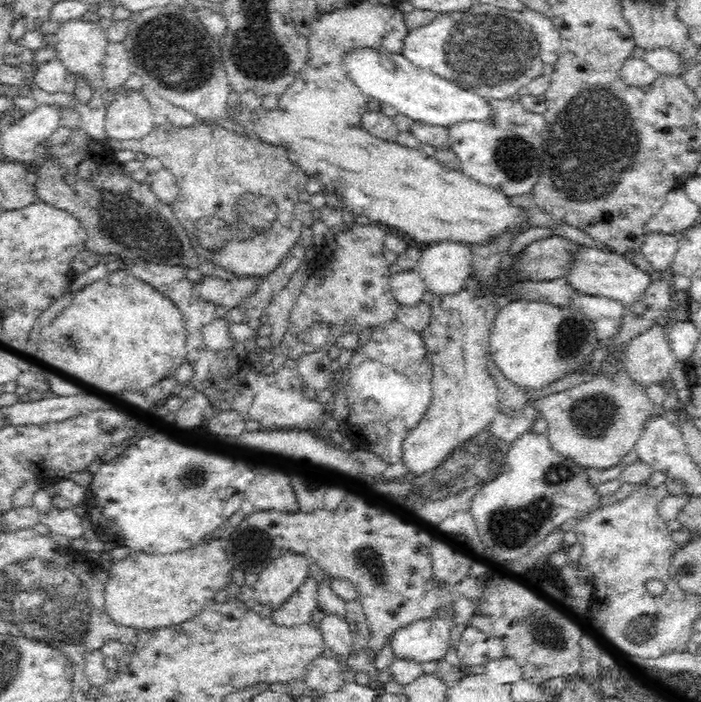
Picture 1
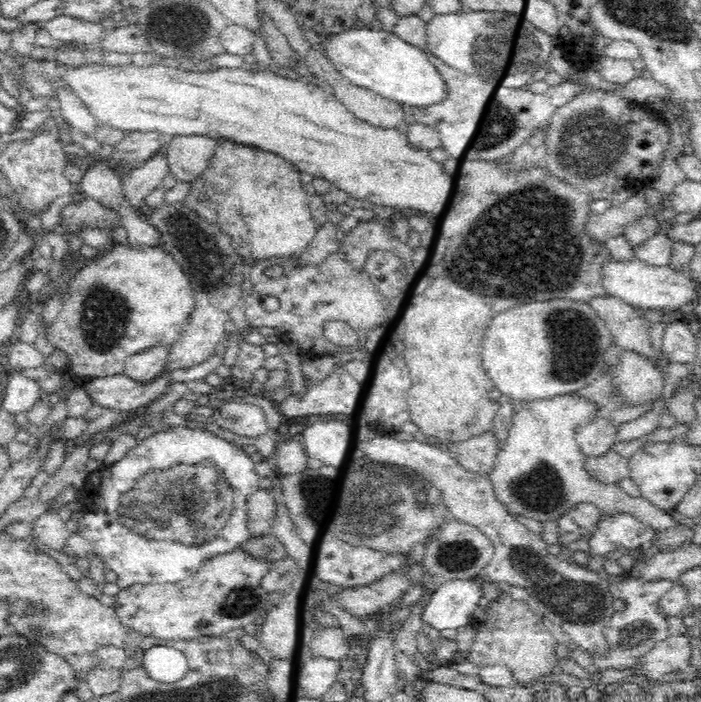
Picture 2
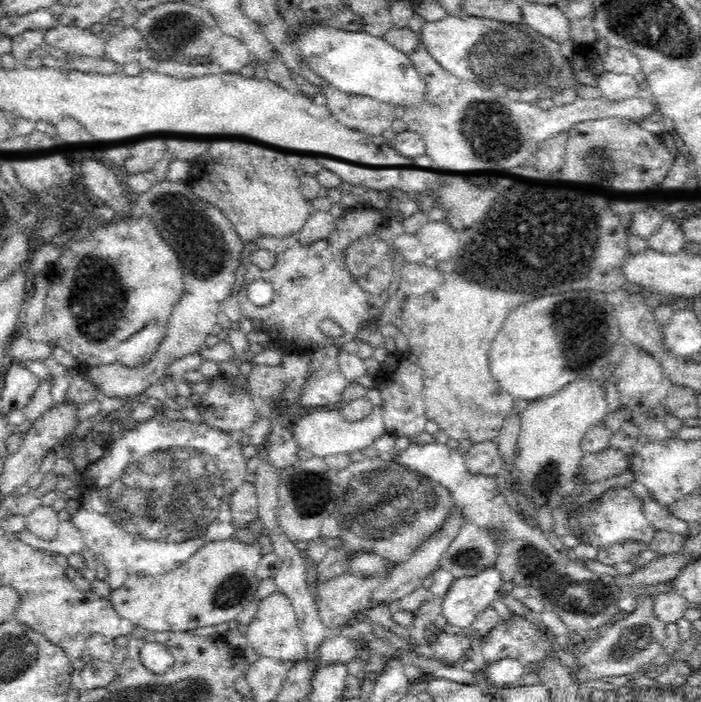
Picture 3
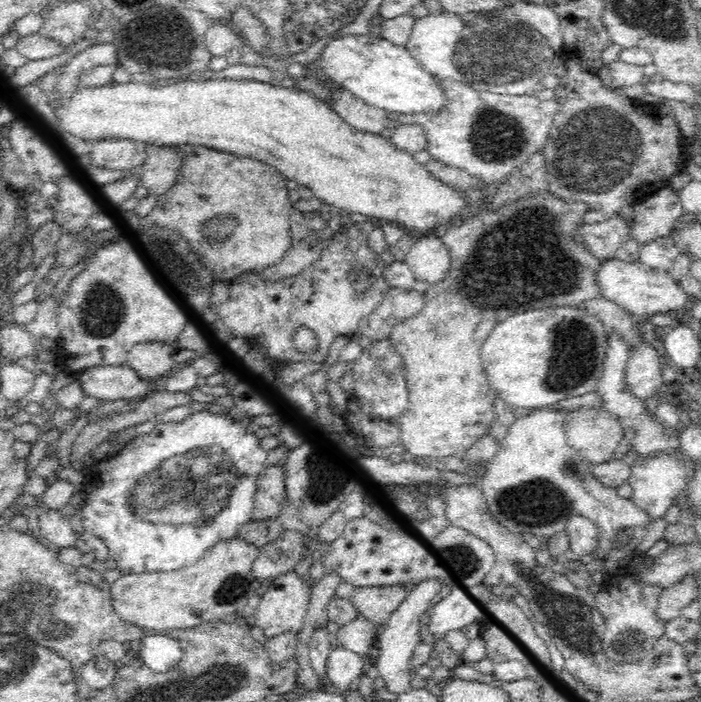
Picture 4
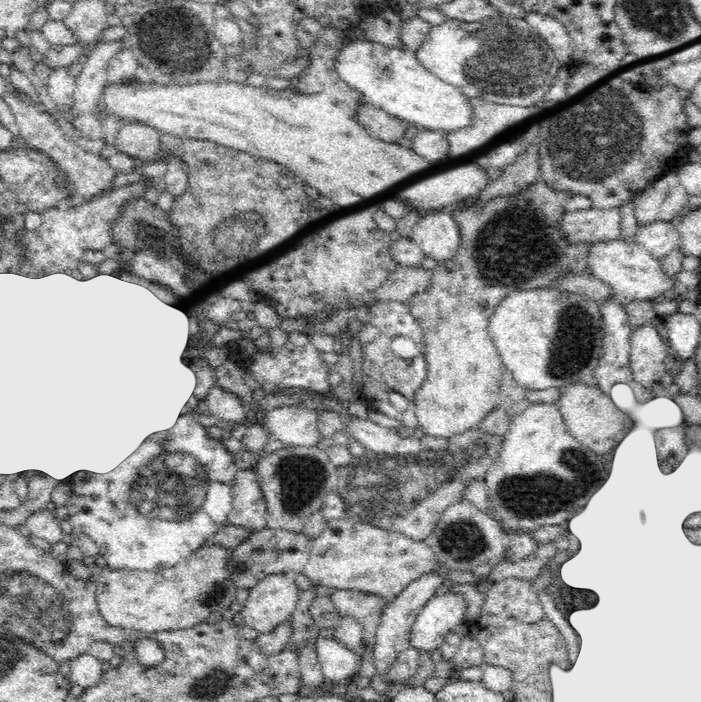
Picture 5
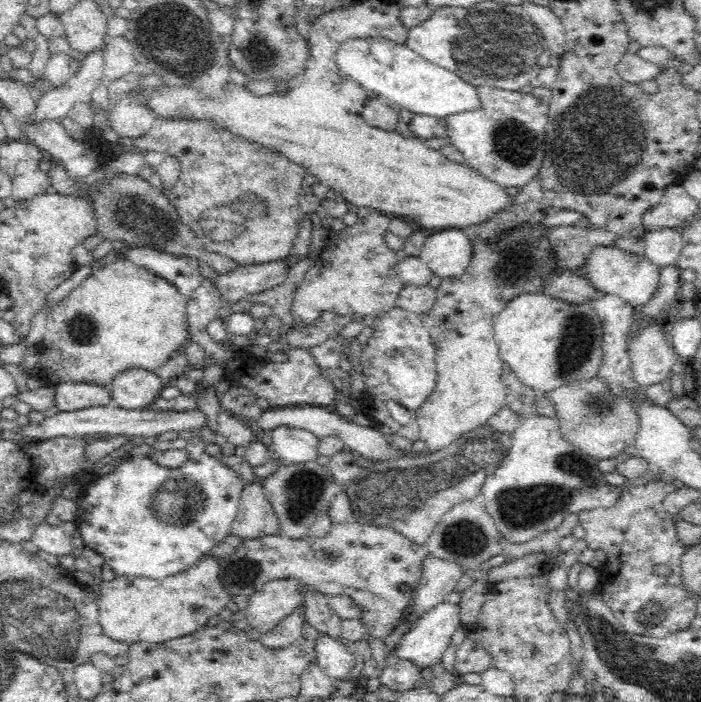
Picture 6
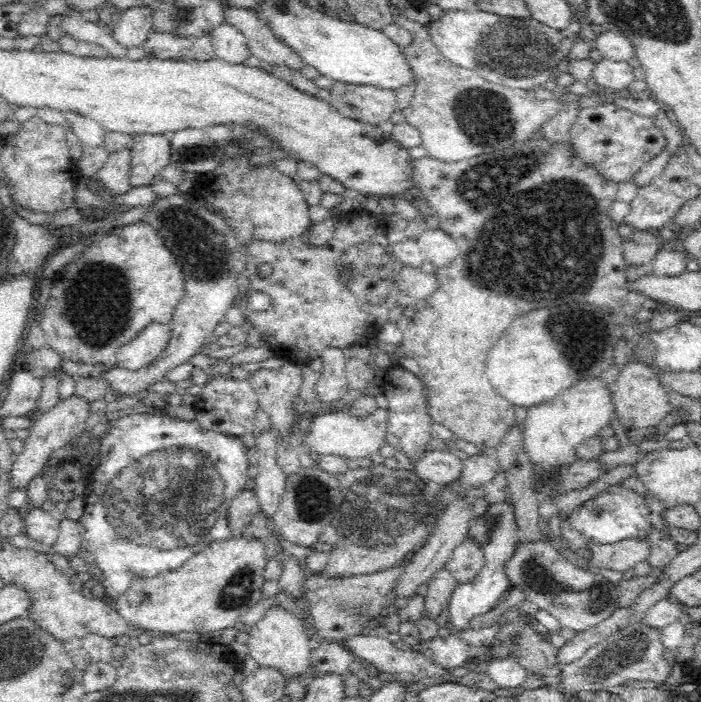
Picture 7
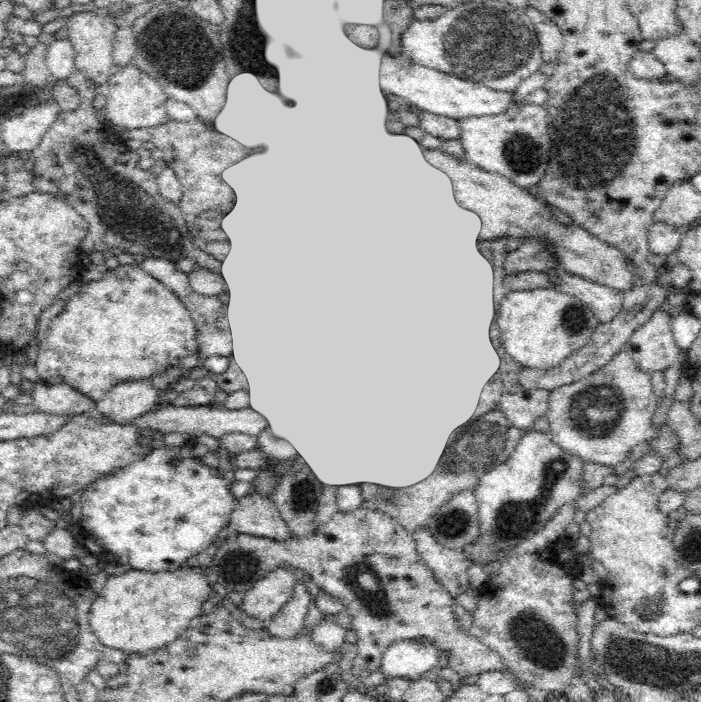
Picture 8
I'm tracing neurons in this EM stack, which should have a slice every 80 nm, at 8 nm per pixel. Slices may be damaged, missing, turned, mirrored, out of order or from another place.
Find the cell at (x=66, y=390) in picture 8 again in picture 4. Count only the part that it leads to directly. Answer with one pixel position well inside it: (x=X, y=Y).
(x=120, y=382)

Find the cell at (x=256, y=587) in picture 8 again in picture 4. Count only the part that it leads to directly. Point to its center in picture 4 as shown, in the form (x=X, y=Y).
(x=284, y=608)

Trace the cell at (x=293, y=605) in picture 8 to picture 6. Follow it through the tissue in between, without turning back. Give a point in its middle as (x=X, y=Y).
(x=287, y=632)

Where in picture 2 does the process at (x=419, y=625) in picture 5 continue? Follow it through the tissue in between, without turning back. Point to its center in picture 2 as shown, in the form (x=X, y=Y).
(x=452, y=607)

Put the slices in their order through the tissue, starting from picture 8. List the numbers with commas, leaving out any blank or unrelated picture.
8, 1, 6, 5, 4, 2, 3, 7

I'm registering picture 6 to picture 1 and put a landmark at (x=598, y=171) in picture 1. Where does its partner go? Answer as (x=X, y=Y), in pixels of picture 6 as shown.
(x=602, y=164)

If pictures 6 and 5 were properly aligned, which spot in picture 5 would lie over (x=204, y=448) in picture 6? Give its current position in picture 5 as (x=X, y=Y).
(x=196, y=431)

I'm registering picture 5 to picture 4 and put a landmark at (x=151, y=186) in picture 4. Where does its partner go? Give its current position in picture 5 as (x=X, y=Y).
(x=171, y=184)

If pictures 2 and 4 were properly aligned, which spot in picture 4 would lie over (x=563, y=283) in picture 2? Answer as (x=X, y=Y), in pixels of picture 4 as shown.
(x=568, y=292)

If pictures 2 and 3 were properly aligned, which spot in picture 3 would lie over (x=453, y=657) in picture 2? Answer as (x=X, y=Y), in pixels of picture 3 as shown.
(x=462, y=655)

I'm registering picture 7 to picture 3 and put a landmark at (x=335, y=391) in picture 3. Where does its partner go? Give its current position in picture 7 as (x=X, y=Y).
(x=335, y=395)

